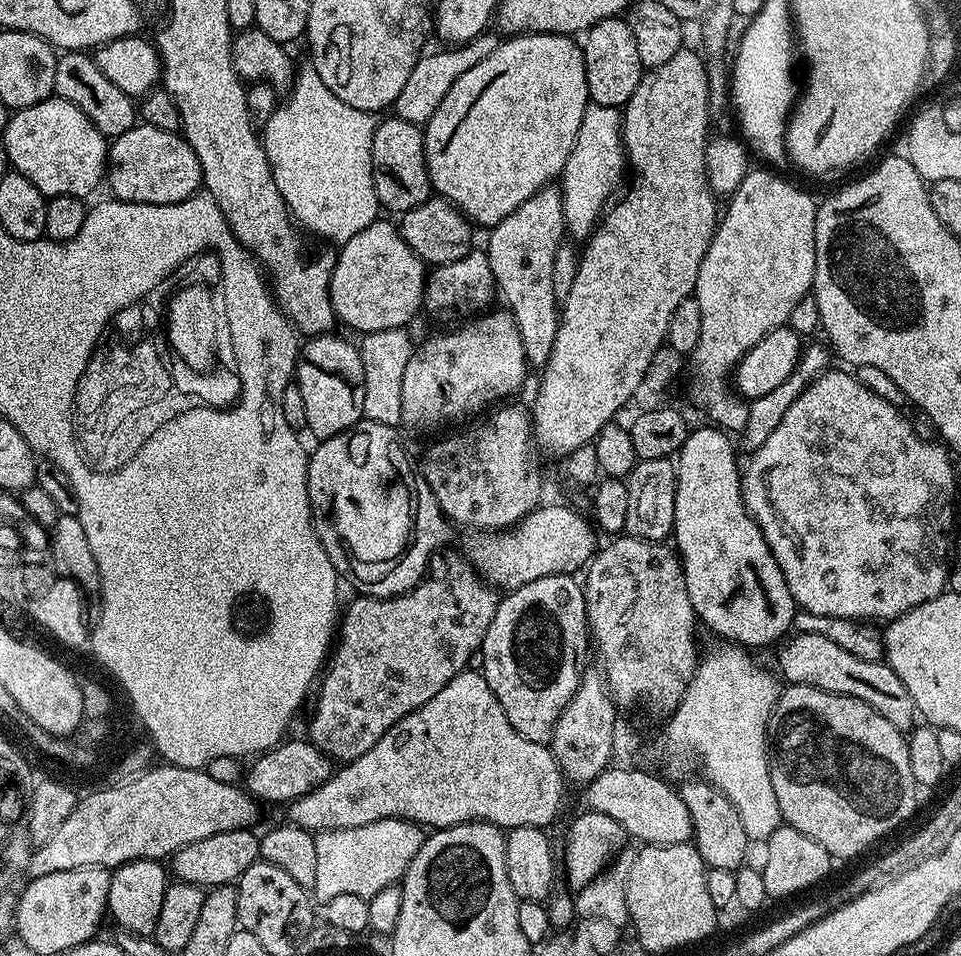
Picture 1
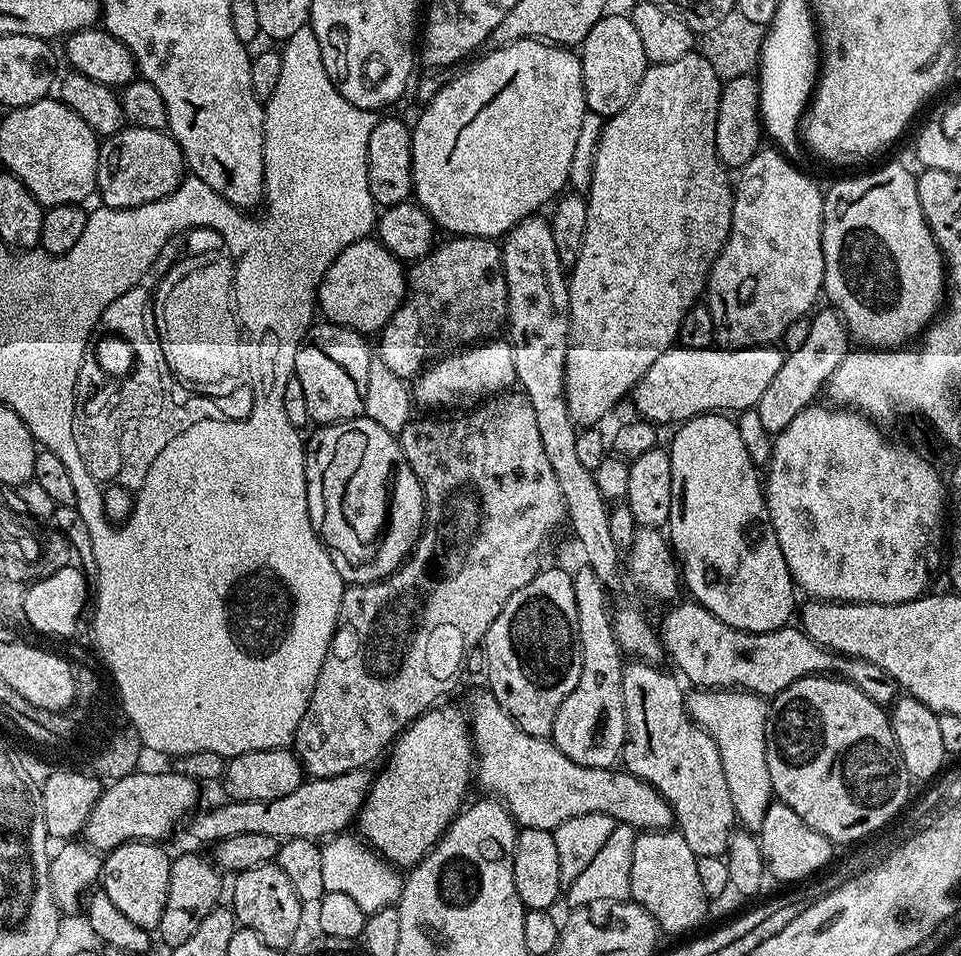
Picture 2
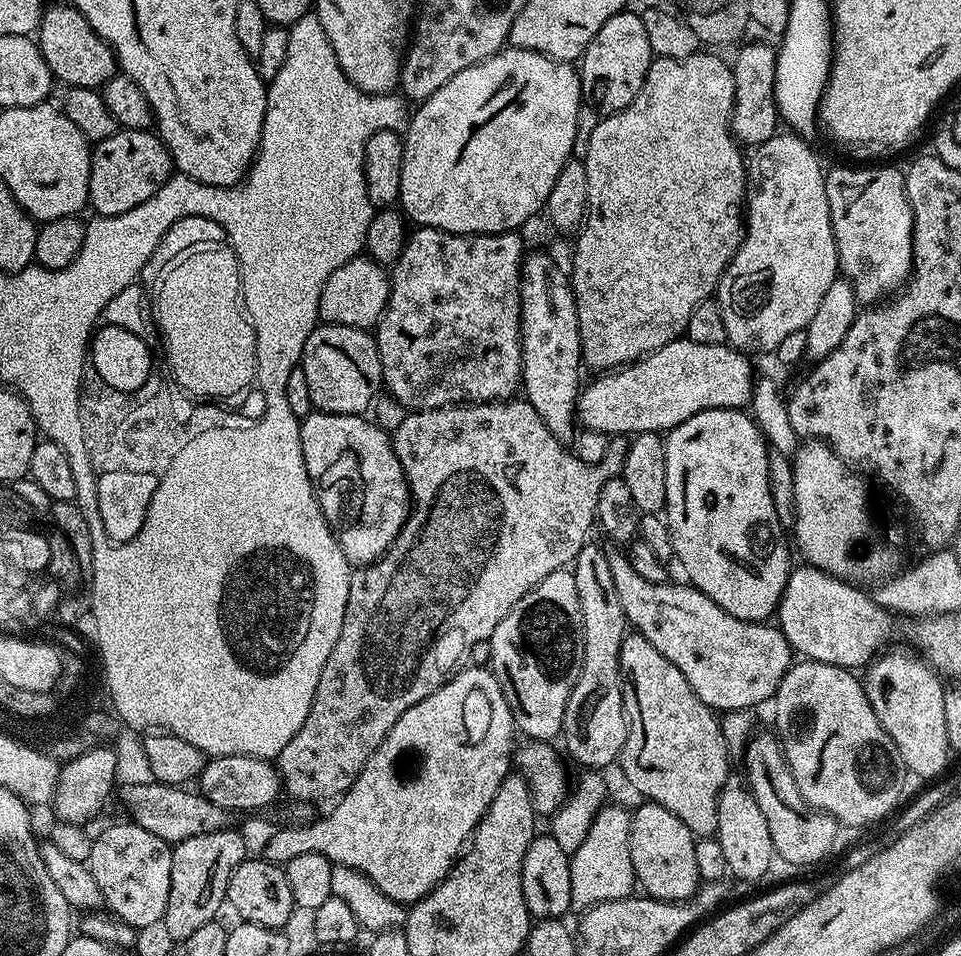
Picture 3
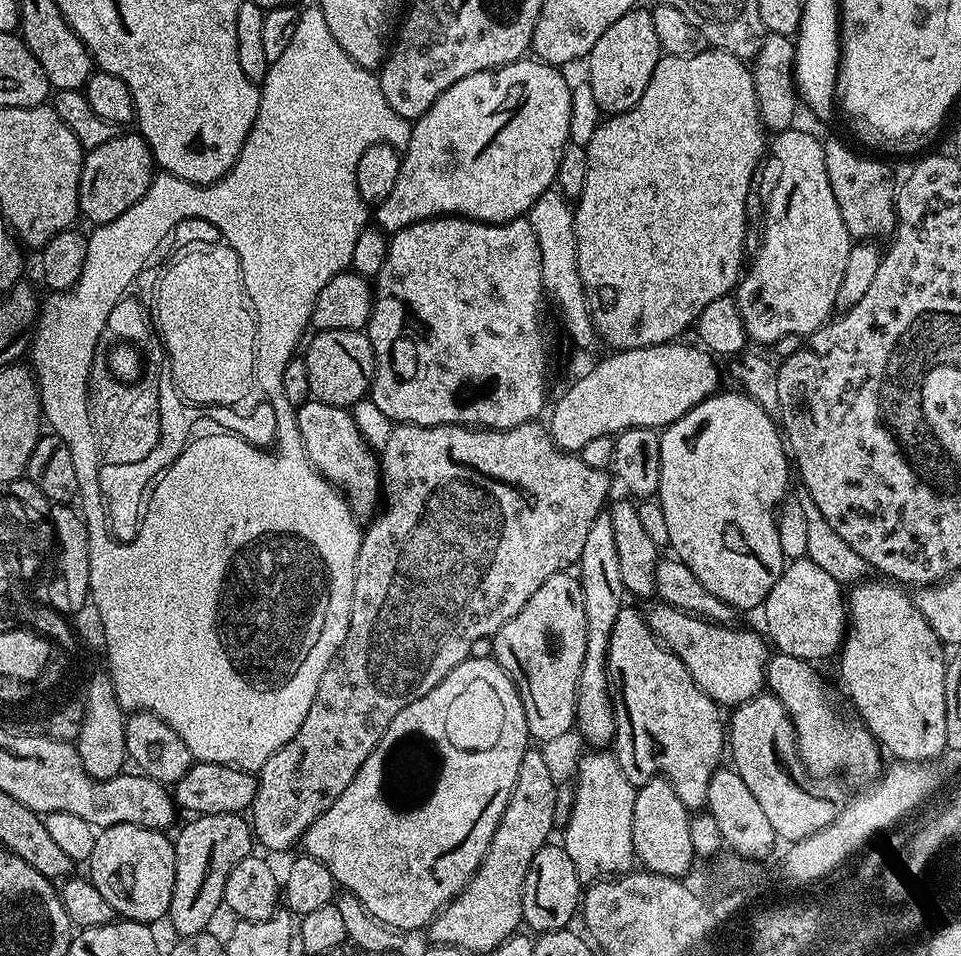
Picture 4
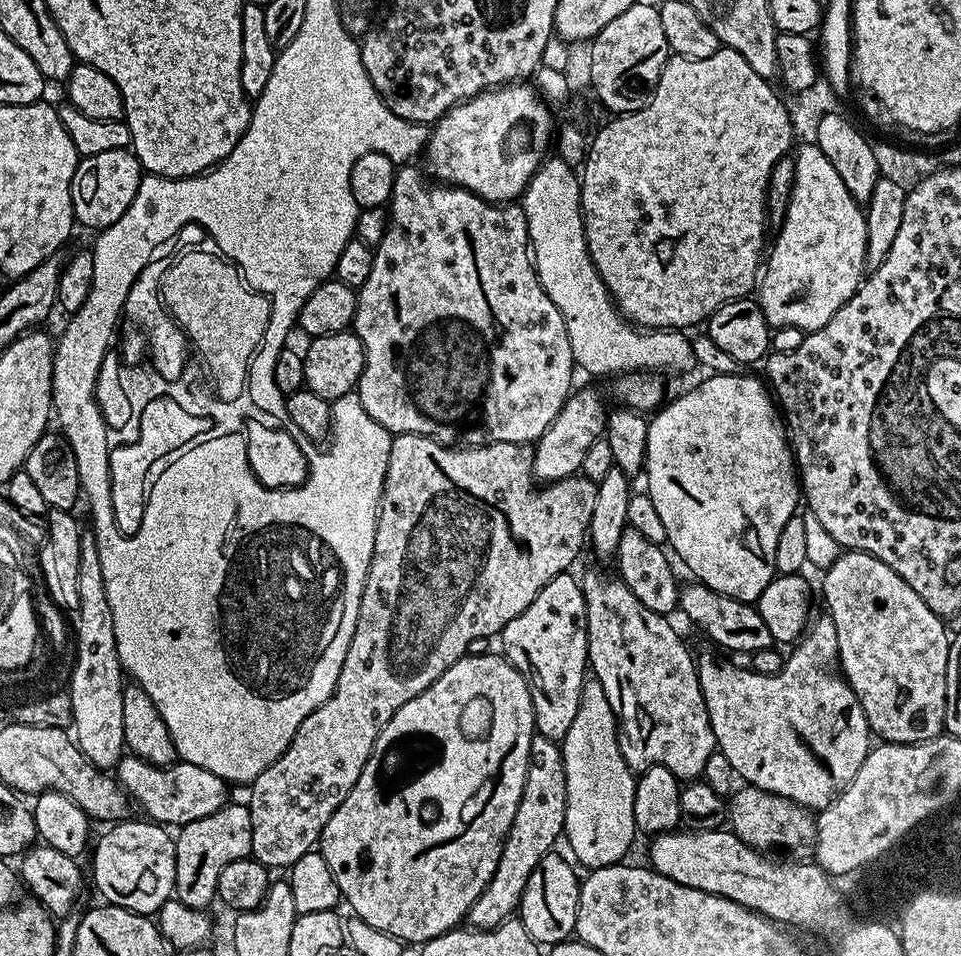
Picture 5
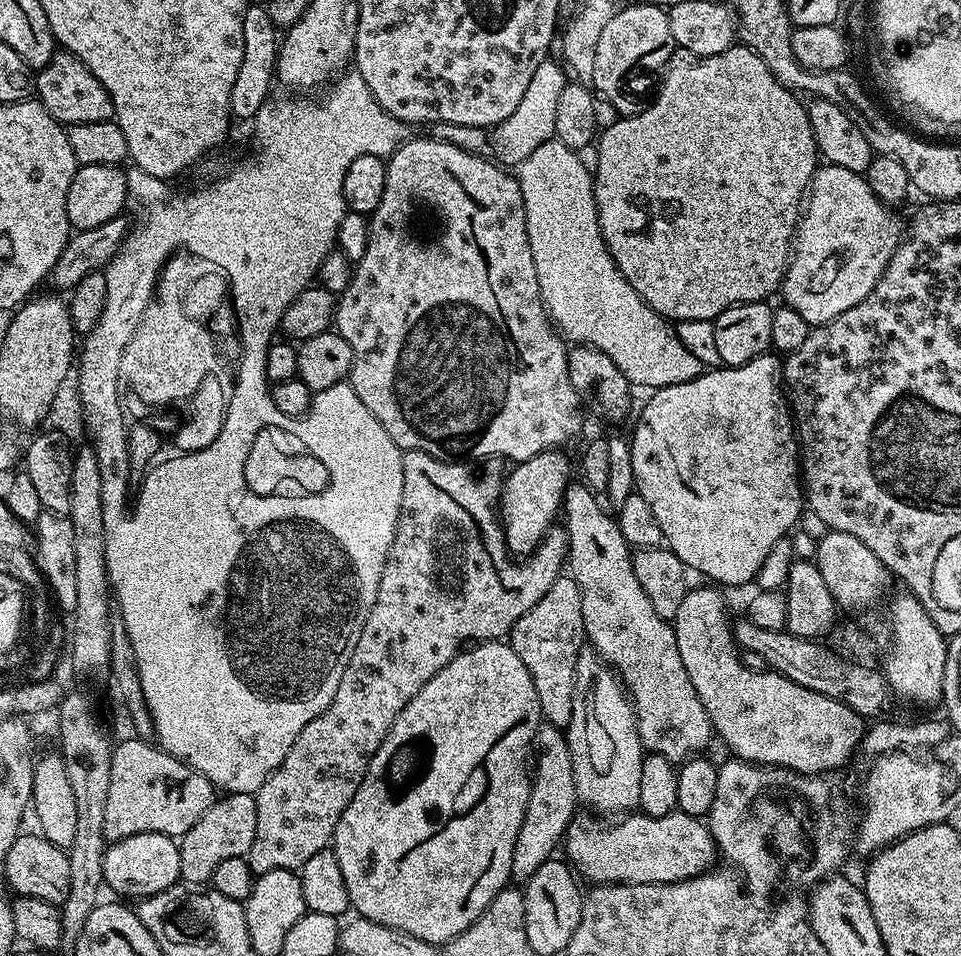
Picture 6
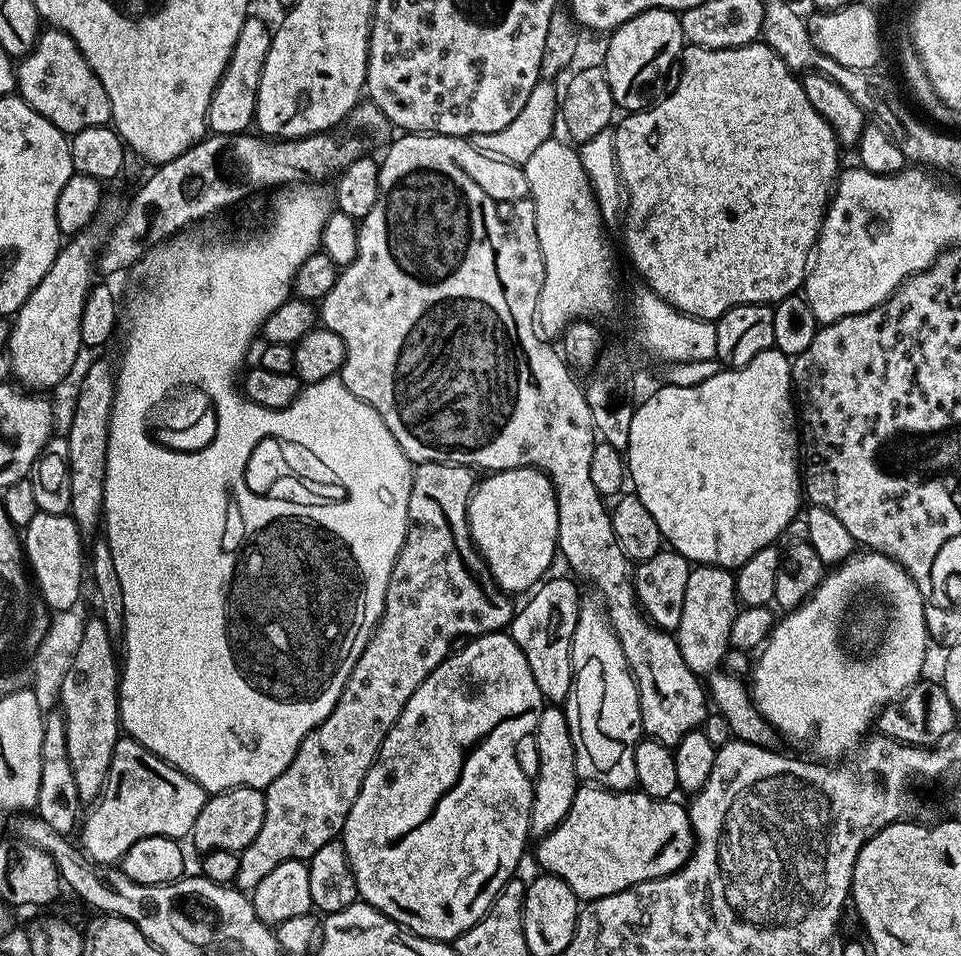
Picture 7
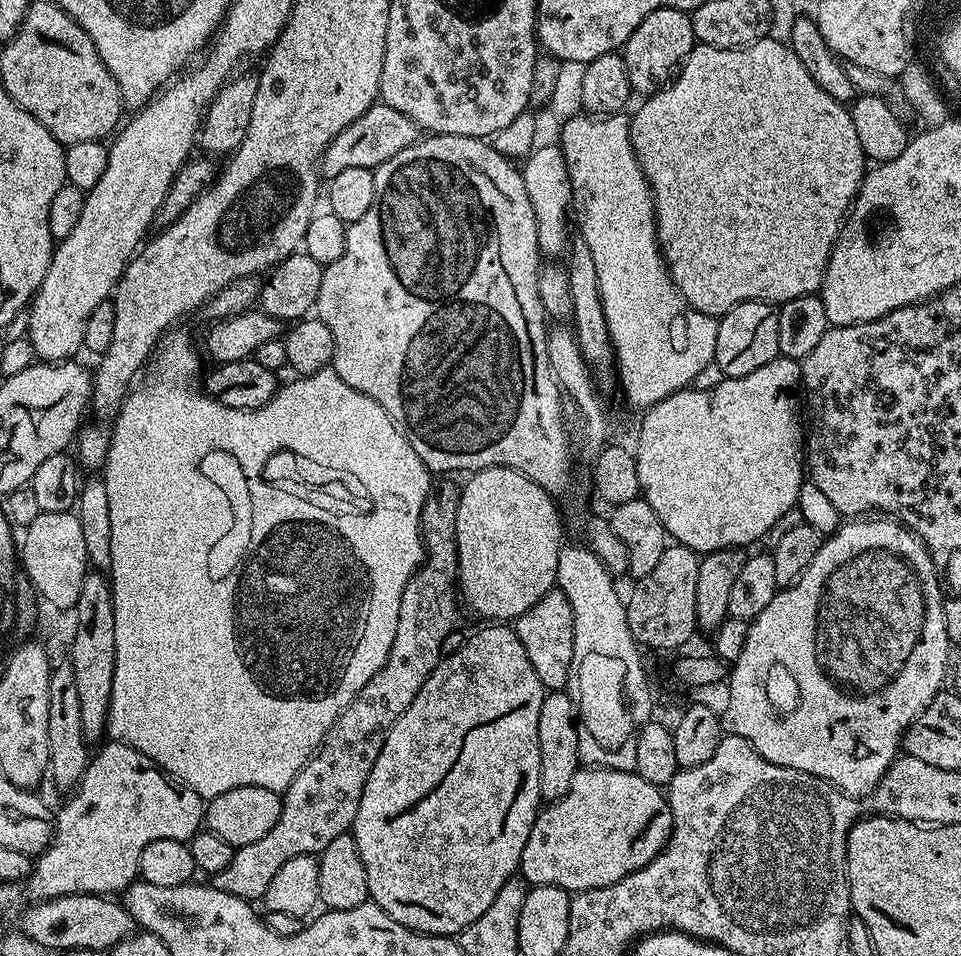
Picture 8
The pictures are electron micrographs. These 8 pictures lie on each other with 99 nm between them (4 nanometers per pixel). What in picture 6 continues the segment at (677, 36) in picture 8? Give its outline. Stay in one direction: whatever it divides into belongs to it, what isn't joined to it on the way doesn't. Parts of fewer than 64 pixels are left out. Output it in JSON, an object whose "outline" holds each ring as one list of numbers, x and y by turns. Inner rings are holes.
{"outline":[[632,4,624,9,621,7,614,12,599,36,590,75,591,87,601,97,604,95,620,111,617,113,621,117,638,114,650,103,649,97,640,95,653,91,652,75,667,69,675,48,668,13,663,7,660,9,656,4],[632,92,636,96,632,96]]}

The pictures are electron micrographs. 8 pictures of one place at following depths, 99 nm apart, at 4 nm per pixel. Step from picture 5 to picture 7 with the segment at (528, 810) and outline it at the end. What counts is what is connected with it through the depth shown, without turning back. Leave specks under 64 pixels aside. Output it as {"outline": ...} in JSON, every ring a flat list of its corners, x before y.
{"outline":[[546,706,538,718,538,726,534,733,536,740,536,776,534,772,534,783,532,786,532,809,530,810,529,833,533,837,539,838,548,835,559,826,562,818,570,810,570,802,574,802,574,794,578,787,578,777,576,775,576,747,572,737,574,728,570,723,570,716,564,713,565,709,560,706]]}

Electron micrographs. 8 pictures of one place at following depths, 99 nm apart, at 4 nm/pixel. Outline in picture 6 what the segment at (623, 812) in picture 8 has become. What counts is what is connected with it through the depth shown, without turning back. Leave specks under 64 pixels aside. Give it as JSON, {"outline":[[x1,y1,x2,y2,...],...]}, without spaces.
{"outline":[[679,810,665,816,645,816,628,814,617,824,608,829,600,828,600,824,591,815,577,815,568,825,568,831,562,841,563,851,568,851,567,859,571,867,581,877,598,884,676,884,679,880,689,880,709,871,718,860,718,844,714,839,713,829,699,816,691,816]]}

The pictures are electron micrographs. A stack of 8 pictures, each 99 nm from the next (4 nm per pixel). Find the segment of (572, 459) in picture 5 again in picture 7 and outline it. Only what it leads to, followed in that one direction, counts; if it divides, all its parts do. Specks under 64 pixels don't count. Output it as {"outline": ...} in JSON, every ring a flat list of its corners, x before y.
{"outline":[[506,468,499,474,485,475,485,480,475,485,472,489,472,496,468,499,468,534,472,537,473,545,482,557,483,567,488,568,491,583,495,584,499,591,505,594,513,594,512,592,524,592,535,589,549,575,548,567,552,564,552,559,557,559,558,545,558,502,556,501,556,488,552,484,552,480,539,468]]}

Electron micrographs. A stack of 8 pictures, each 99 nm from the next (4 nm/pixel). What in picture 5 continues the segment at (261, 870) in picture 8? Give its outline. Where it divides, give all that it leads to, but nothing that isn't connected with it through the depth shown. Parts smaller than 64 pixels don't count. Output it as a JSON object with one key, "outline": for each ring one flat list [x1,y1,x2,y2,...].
{"outline":[[409,432,393,435,390,462,386,466,384,489,380,495,380,509,376,512,374,554,370,558,370,570,366,574,366,586,362,590,362,606,358,610,354,638,350,638,350,650,346,650,346,662,342,662,342,671,338,673,338,682,330,698,326,698,326,702,322,702,318,710,308,715,306,722,298,726,298,734,294,734,290,746,286,746,283,754,270,766,266,766,266,770,262,770,262,774,258,774,258,778,250,785,252,793,246,797,246,803,250,810,250,826,252,827,251,859,262,862,270,870,276,870,276,868,288,870,294,862,298,862,298,858,302,858,302,854,313,851,319,845,320,835,326,822,330,822,330,814,334,814,334,810,342,806,346,794,354,790,354,782,358,782,358,774,362,774,374,750,374,742,378,742,378,734,382,734,386,722,390,722,390,718,394,718,394,714,398,714,398,710,406,706,410,698,418,698,422,690,426,690,435,680,442,678,442,674,446,674,446,670,450,670,454,662,461,660,466,654,468,642,473,641,474,638,488,636,492,638,503,633,507,624,514,618,518,618,518,614,522,614,522,610,526,610,530,602,534,602,534,598,540,593,542,586,550,582,550,578,569,571,573,567,571,564,579,558,580,551,586,548,597,481,588,480,583,474,577,474,567,476,564,480,553,480,543,486,537,486,532,474,532,453,531,447,514,442,449,446,438,440,432,440,429,436,419,436]]}

